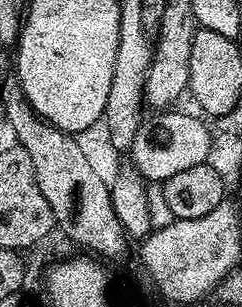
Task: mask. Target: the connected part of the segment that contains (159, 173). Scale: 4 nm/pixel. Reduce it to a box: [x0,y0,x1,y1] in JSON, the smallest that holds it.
[128,110,213,182]

